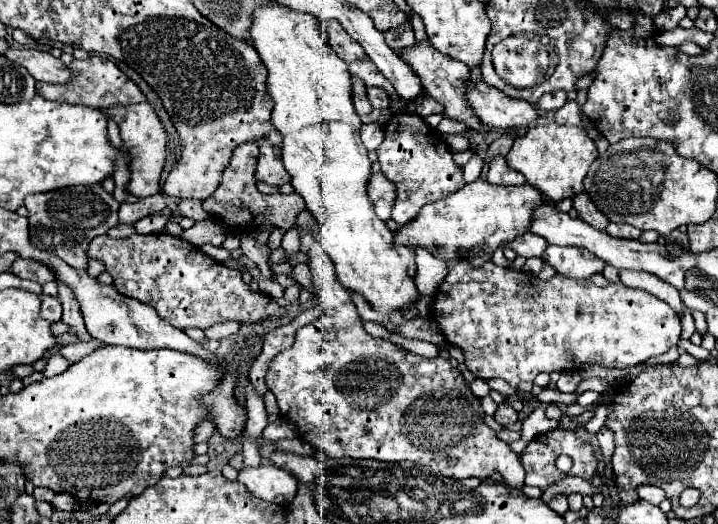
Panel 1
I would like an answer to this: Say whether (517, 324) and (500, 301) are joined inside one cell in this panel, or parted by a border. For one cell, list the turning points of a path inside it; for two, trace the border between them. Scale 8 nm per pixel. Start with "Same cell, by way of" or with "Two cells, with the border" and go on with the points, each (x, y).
Same cell, by way of (516, 308)

